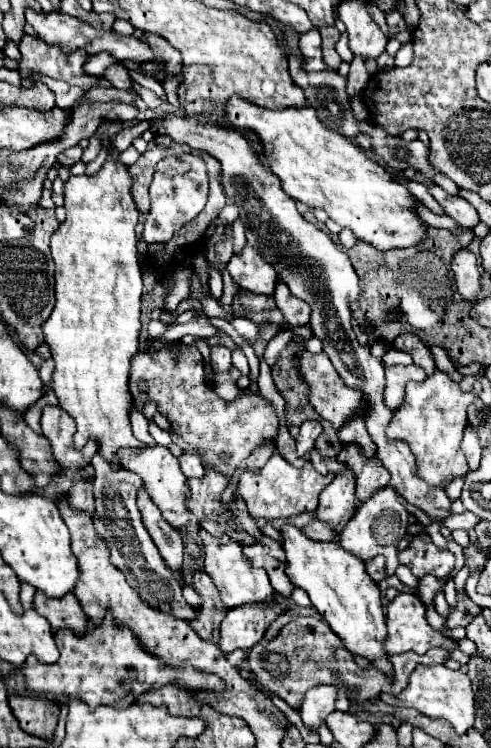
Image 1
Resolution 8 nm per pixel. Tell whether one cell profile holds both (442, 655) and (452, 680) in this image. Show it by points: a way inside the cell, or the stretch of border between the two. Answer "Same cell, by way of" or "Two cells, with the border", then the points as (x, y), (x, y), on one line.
Two cells, with the border (380, 696), (384, 693), (399, 695), (404, 691), (409, 685), (410, 675), (418, 665), (445, 664)

